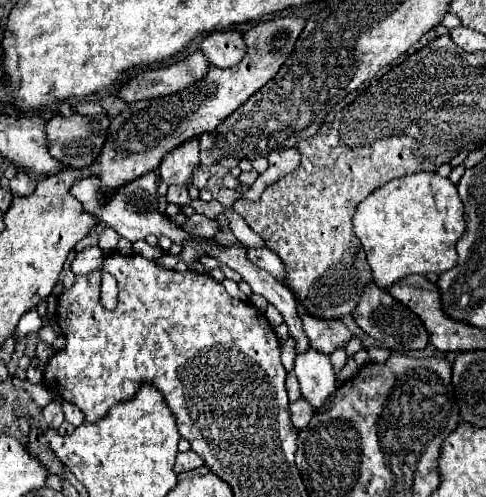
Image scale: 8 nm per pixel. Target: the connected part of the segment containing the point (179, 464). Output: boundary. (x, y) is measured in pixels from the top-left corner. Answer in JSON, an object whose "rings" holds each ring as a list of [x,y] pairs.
{"rings":[[[193,450],[179,452],[177,460],[175,460],[175,474],[187,472],[187,470],[193,470],[193,468],[199,468],[199,466],[203,466],[203,460],[201,460],[199,454],[195,454]]]}

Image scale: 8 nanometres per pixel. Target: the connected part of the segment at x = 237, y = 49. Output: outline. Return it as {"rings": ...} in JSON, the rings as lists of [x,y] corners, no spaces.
{"rings":[[[223,30],[213,32],[203,40],[201,52],[207,56],[207,60],[211,60],[213,66],[233,68],[245,58],[247,44],[239,30]]]}

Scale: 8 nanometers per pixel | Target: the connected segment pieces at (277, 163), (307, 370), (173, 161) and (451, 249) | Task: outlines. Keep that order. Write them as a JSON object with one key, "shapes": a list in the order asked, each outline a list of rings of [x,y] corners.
{"shapes":[[[[297,148],[273,152],[269,156],[269,168],[257,178],[250,189],[243,194],[243,197],[251,201],[258,200],[267,186],[277,182],[281,176],[297,170],[299,164],[301,164],[301,152]]],[[[307,348],[295,358],[293,372],[301,384],[301,394],[315,410],[319,410],[337,388],[333,364],[329,358],[331,356],[315,348]]],[[[189,138],[173,148],[159,166],[159,176],[165,184],[185,186],[199,166],[199,138]]],[[[413,172],[389,180],[369,194],[359,204],[353,226],[367,254],[375,284],[389,288],[409,274],[441,274],[457,264],[455,244],[465,232],[463,202],[449,178],[441,178],[437,172]]]]}

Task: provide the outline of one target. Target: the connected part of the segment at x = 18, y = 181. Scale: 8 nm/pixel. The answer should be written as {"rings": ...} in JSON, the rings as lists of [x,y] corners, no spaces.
{"rings":[[[23,170],[17,172],[17,176],[9,182],[9,188],[13,192],[13,196],[31,196],[35,190],[35,180],[31,180],[31,176]]]}

